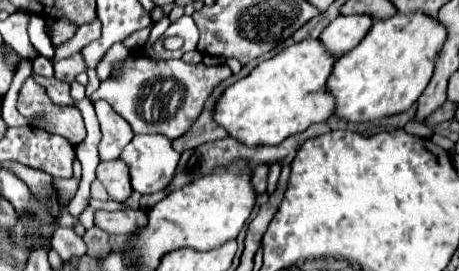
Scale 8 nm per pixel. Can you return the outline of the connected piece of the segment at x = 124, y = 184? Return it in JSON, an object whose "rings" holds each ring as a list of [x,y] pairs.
{"rings":[[[111,160],[111,162],[101,162],[97,166],[97,178],[109,192],[109,198],[115,202],[125,202],[131,194],[131,184],[129,184],[129,172],[127,166],[121,160]]]}

